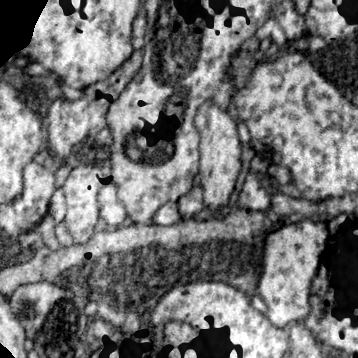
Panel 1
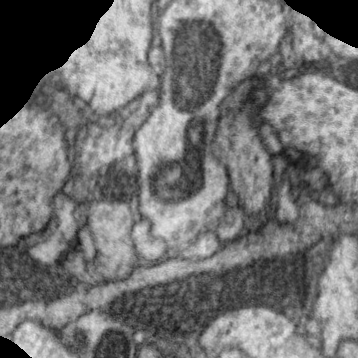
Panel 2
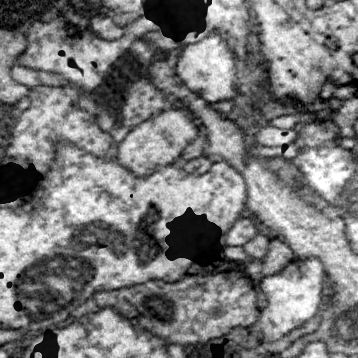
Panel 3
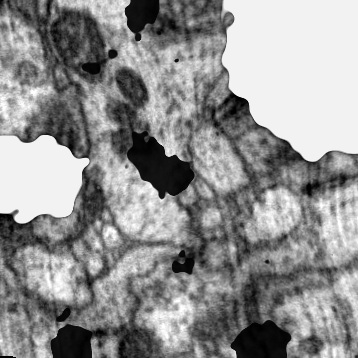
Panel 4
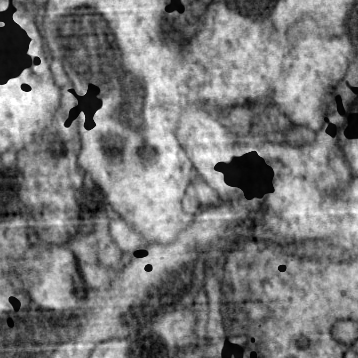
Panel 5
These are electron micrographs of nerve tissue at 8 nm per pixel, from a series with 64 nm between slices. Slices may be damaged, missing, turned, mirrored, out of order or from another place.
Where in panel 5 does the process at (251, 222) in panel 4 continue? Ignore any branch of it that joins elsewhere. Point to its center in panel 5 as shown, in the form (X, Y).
(294, 207)

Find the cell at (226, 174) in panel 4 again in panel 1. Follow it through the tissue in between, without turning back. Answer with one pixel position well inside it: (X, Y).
(220, 152)

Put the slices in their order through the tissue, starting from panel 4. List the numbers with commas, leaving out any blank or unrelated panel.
4, 3, 5, 1, 2

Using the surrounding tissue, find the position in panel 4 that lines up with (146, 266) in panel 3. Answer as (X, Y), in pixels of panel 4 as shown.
(105, 139)

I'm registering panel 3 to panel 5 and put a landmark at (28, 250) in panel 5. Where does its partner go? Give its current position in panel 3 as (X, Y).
(263, 323)

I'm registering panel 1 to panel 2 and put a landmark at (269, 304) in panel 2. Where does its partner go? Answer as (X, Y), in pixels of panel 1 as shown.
(223, 282)

